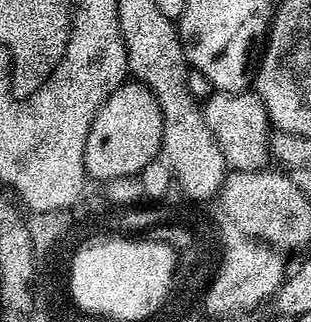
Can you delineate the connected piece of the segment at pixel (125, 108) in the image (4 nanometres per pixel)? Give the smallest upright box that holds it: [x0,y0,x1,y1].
[85,80,163,184]

